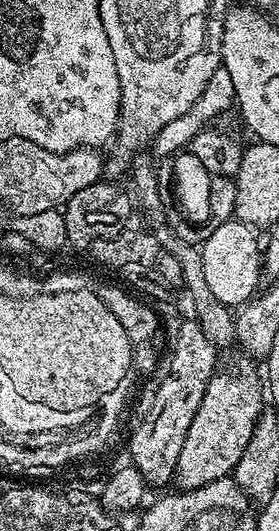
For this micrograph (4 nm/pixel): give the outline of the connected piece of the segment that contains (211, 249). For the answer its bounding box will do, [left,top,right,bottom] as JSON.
[200,218,263,308]

